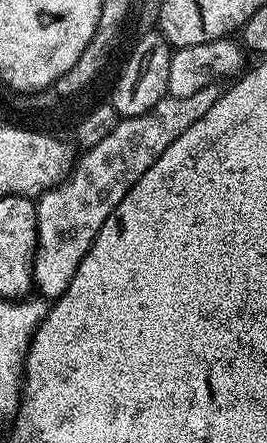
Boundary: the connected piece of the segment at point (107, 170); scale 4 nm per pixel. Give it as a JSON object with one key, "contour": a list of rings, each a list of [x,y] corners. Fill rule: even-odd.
{"contour":[[[211,83],[205,88],[195,90],[195,94],[187,98],[166,95],[151,110],[135,117],[118,119],[117,125],[111,130],[111,134],[107,134],[107,138],[103,138],[103,142],[84,149],[76,157],[71,171],[61,183],[56,184],[54,188],[48,188],[46,192],[36,197],[37,244],[33,247],[31,257],[31,284],[35,292],[37,288],[38,297],[52,302],[65,293],[69,279],[73,277],[79,262],[93,245],[93,240],[103,226],[103,222],[119,206],[119,202],[129,193],[135,181],[159,159],[163,150],[167,150],[167,146],[171,146],[171,142],[179,138],[179,134],[183,134],[199,118],[203,118],[203,114],[207,114],[211,106],[215,106],[218,95],[218,85]]]}

